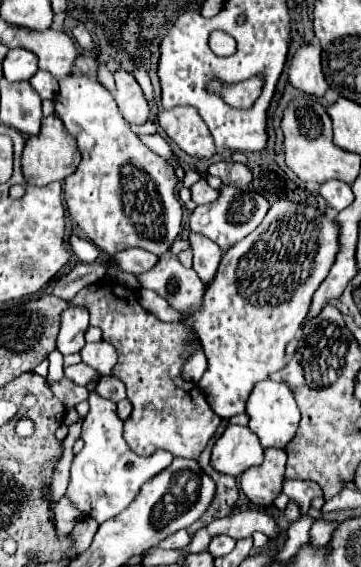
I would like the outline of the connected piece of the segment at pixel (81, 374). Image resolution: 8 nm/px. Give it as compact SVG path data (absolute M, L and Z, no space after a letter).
M79 362L79 364L75 364L75 366L67 366L67 368L65 368L65 376L71 378L75 384L85 386L89 380L99 378L99 372L95 372L95 370L93 370L91 366L87 366L85 362Z

